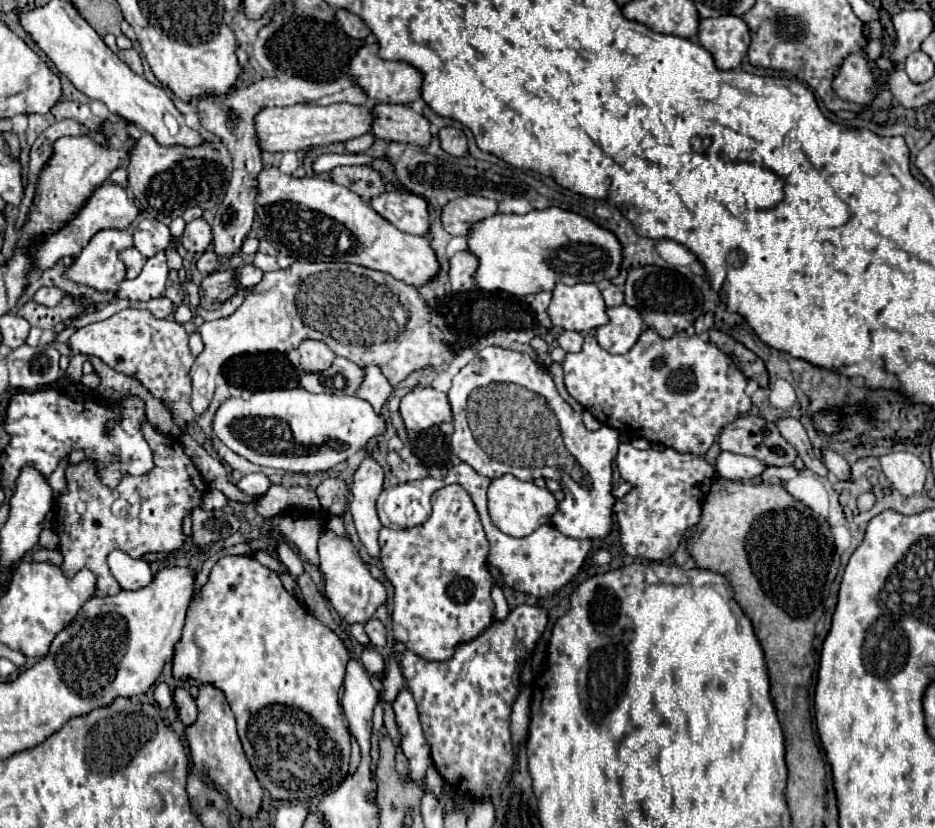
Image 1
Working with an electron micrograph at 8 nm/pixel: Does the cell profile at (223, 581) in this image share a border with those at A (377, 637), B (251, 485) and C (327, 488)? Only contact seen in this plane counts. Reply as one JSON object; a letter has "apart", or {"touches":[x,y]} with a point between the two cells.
{"A":"apart","B":"apart","C":"apart"}

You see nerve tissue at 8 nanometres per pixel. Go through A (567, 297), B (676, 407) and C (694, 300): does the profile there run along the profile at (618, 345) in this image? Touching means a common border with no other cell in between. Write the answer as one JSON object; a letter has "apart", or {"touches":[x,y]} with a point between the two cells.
{"A":{"touches":[604,323]},"B":{"touches":[616,353]},"C":{"touches":[637,311]}}

